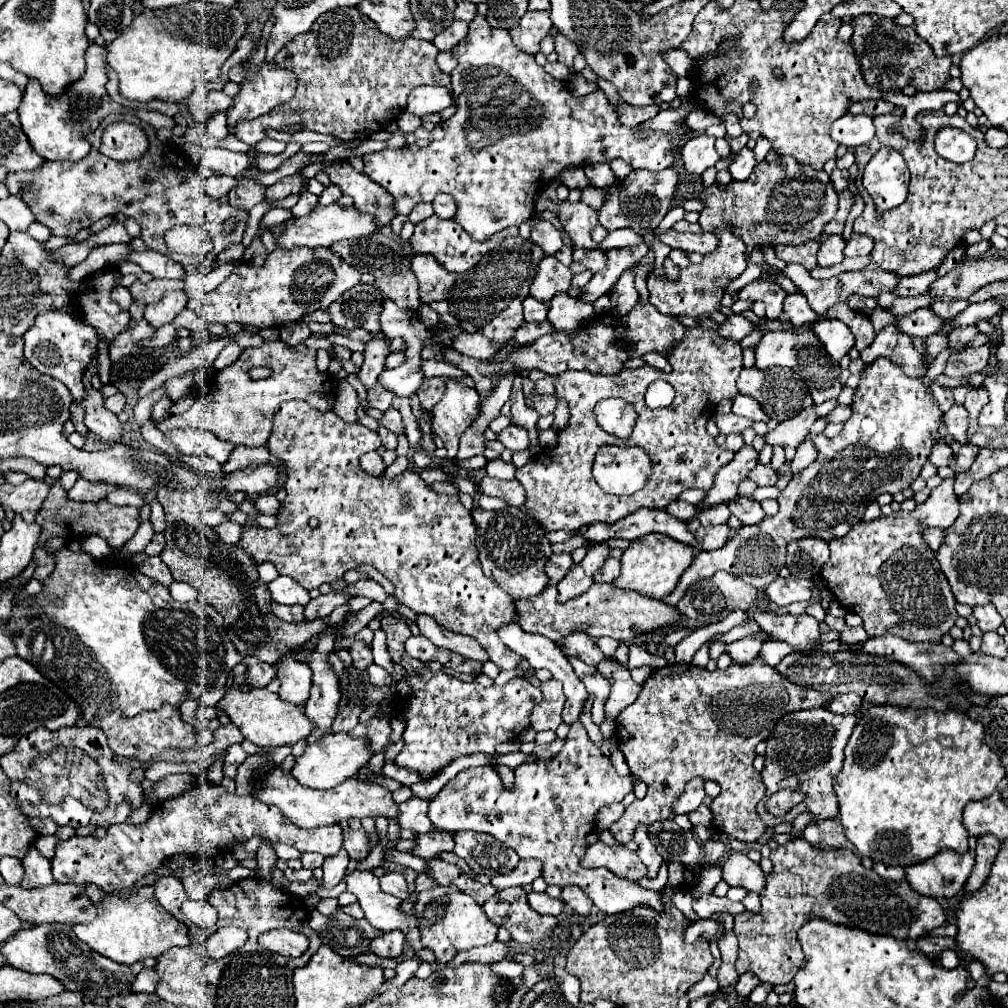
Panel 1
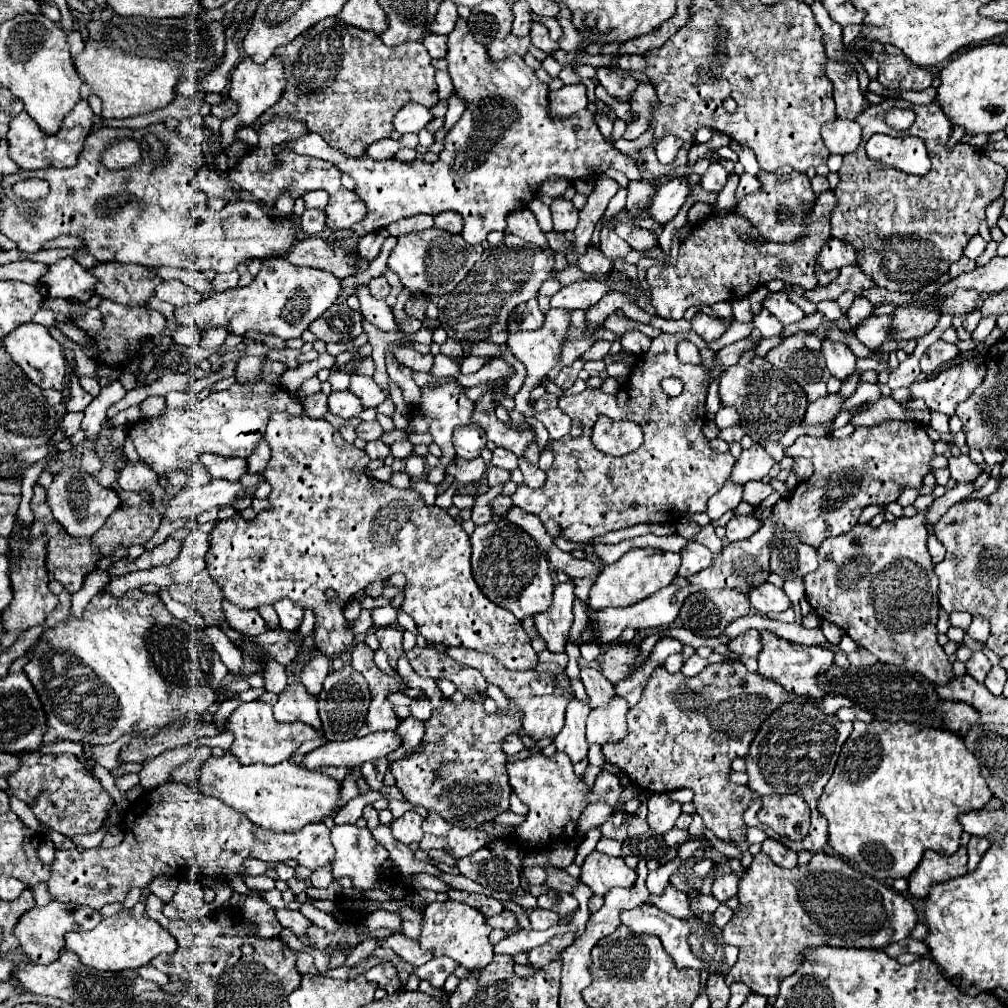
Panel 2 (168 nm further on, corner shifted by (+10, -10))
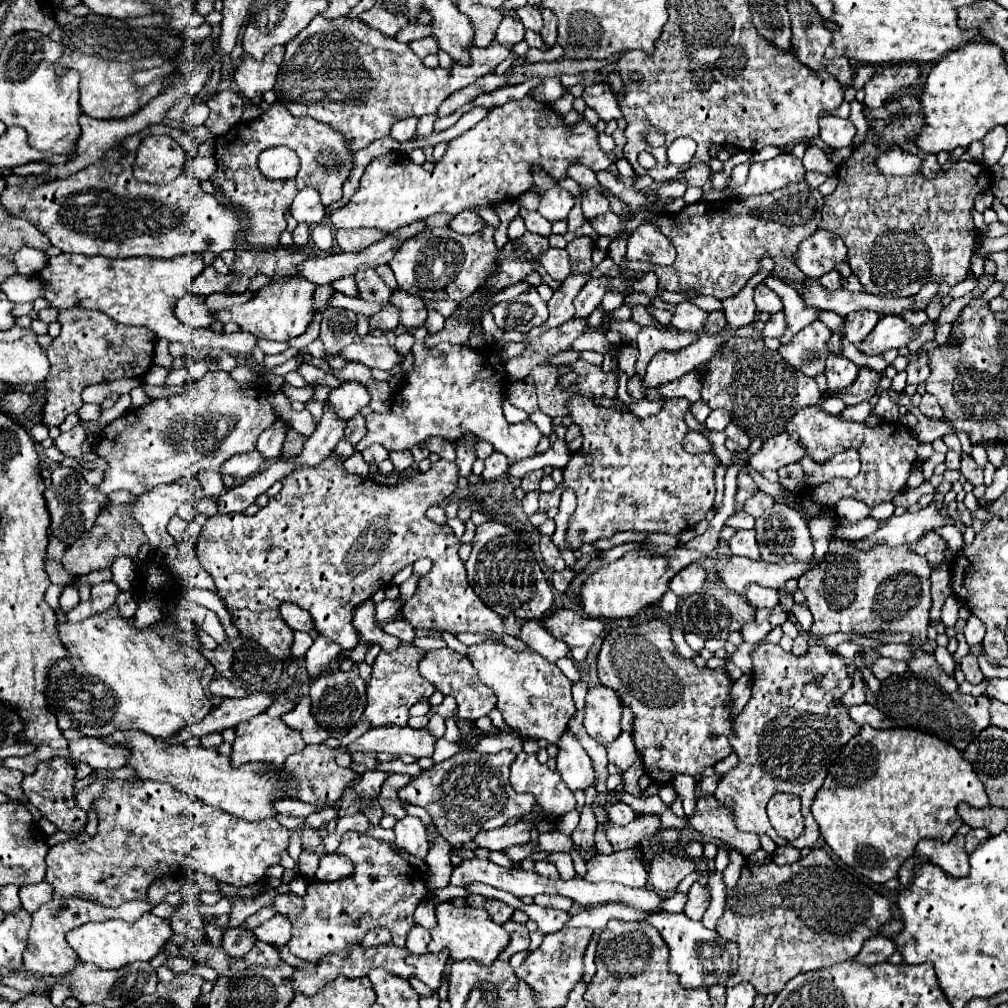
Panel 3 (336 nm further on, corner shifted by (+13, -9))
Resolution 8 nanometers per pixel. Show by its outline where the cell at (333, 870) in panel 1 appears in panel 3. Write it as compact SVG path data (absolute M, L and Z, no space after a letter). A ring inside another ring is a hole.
M325 855L315 873L319 881L335 881L353 873L353 863L341 855Z

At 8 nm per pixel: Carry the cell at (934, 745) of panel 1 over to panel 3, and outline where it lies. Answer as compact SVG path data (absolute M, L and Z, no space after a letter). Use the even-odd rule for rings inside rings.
M863 725L861 731L855 737L851 737L849 743L843 747L841 755L831 763L827 779L825 779L823 787L817 791L815 801L811 805L811 813L813 813L815 821L819 823L821 837L825 839L825 843L833 849L833 853L843 863L847 863L851 869L855 869L859 875L871 879L873 883L885 883L885 881L897 877L899 867L905 863L905 859L909 859L915 853L915 847L921 839L935 839L935 841L947 843L947 839L951 839L957 833L957 829L963 825L963 821L957 819L959 817L957 815L957 805L959 803L969 803L971 807L987 807L989 799L987 799L985 787L983 787L983 783L979 783L979 777L975 775L971 763L967 763L955 747L951 747L947 741L941 741L935 735L927 735L927 733L921 733L921 731L915 731L915 729L873 729L869 725Z

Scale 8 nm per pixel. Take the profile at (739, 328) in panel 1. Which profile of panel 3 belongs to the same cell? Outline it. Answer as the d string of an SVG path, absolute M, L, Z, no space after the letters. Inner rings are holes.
M679 303L677 311L667 327L677 329L677 331L689 331L689 333L703 333L705 323L707 323L709 313L699 309L693 303Z

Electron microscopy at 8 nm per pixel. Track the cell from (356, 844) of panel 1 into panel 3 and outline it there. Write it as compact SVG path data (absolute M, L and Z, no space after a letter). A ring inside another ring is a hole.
M355 831L343 833L337 853L355 863L355 871L347 879L316 882L303 897L279 895L273 903L275 911L287 915L293 923L293 937L287 943L291 953L303 961L319 963L335 951L351 951L367 931L377 927L389 929L393 943L405 947L405 937L415 925L413 911L427 893L419 869L401 859L389 843Z

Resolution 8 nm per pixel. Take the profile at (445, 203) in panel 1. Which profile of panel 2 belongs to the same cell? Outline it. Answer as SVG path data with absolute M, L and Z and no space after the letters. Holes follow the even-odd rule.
M442 212L434 218L434 222L436 222L436 228L442 228L442 230L454 232L454 234L460 234L462 226L464 226L464 220L458 212Z

